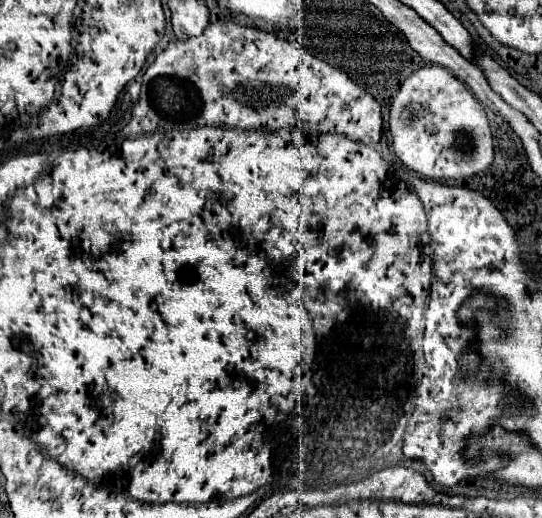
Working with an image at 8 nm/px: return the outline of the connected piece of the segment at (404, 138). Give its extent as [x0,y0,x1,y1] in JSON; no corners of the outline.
[390,65,494,181]

